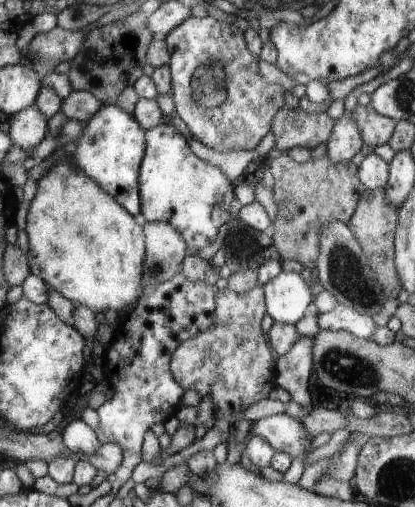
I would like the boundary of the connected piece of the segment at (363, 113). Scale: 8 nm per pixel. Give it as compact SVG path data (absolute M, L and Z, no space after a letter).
M356 105L354 119L363 134L363 145L370 145L373 148L390 141L398 125L395 119L380 115L370 105Z

